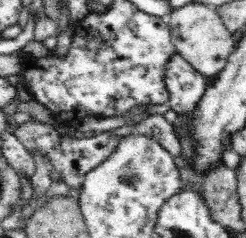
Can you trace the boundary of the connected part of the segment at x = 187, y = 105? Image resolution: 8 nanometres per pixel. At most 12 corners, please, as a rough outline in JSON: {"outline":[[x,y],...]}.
{"outline":[[179,53],[163,82],[171,108],[194,112],[211,84]]}

